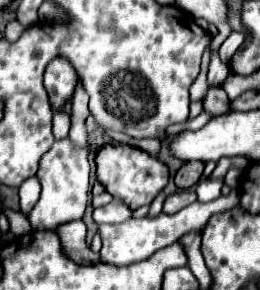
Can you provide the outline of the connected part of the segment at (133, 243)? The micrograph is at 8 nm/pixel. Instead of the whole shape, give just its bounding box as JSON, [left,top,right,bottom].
[99,189,239,267]

